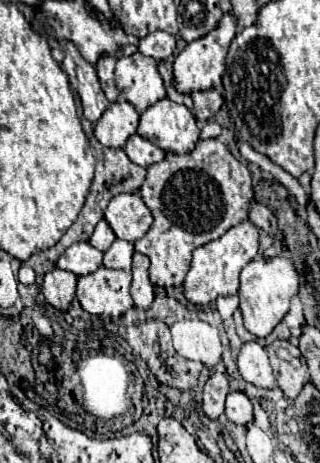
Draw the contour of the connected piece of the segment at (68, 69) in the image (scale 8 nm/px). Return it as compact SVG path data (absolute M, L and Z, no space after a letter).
M71 41L63 43L63 49L65 49L65 59L61 67L69 75L71 87L81 97L83 117L95 123L103 115L103 111L109 107L109 101L105 93L101 91L101 85L97 79L97 69L95 65L91 65L87 59L81 57L79 49Z

